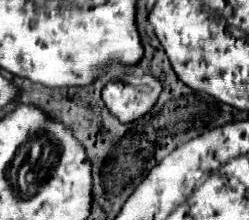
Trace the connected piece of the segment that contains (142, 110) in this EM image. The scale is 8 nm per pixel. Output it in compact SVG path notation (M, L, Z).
M140 79L140 93L134 87L124 87L124 81L112 81L104 87L102 99L112 115L122 123L132 123L146 115L158 101L162 85L158 79Z

